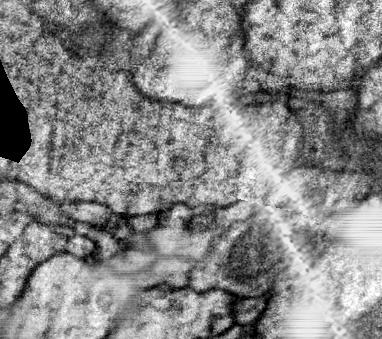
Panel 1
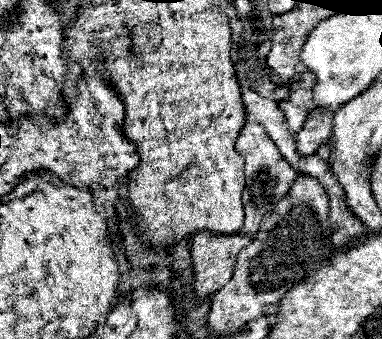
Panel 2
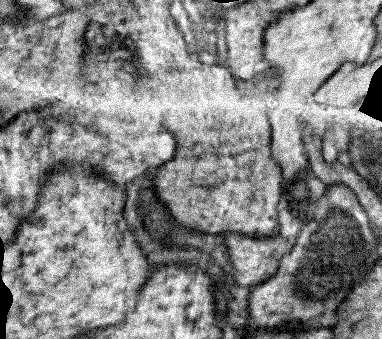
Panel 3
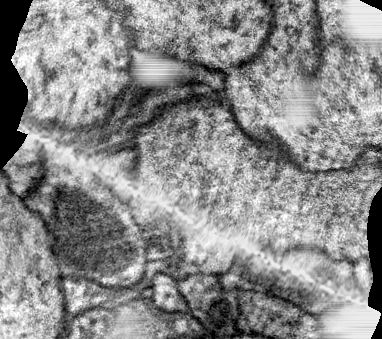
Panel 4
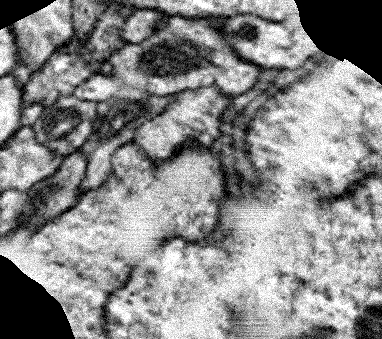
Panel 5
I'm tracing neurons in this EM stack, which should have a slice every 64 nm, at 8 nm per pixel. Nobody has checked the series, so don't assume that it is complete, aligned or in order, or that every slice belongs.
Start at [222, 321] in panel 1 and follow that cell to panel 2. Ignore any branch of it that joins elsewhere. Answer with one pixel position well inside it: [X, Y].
[362, 127]

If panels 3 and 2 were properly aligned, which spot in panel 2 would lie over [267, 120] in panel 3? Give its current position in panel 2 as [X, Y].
[236, 107]

